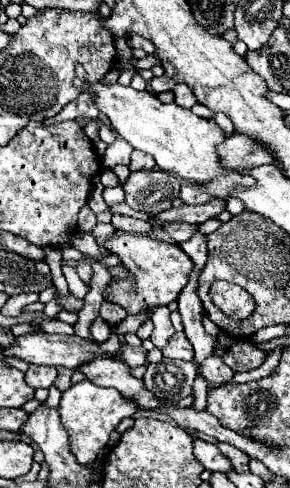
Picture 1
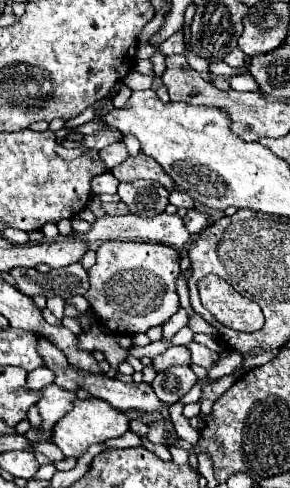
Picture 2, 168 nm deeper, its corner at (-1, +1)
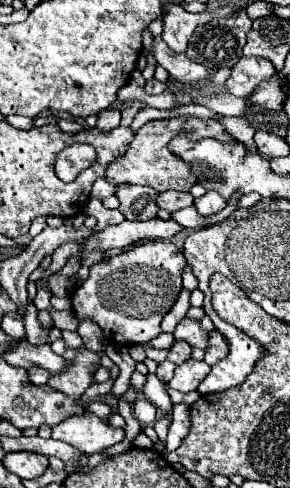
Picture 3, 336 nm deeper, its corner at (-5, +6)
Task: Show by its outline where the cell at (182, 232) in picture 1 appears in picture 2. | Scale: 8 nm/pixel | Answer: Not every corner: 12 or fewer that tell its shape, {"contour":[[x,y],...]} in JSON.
{"contour":[[190,209],[184,225],[192,235],[198,235],[208,225],[208,215]]}

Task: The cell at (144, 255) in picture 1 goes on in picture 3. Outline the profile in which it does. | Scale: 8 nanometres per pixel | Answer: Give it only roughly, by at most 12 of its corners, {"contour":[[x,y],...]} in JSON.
{"contour":[[142,242],[90,266],[78,320],[148,344],[182,290],[186,258]]}

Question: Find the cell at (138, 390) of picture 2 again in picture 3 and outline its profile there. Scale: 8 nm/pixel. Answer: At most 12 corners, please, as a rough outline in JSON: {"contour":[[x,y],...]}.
{"contour":[[26,340],[2,354],[12,366],[46,368],[52,374],[68,364],[50,346]]}

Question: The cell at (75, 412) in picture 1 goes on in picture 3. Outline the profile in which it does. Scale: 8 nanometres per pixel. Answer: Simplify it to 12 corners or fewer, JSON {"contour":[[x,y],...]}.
{"contour":[[92,412],[54,426],[52,438],[86,454],[122,442],[112,428]]}

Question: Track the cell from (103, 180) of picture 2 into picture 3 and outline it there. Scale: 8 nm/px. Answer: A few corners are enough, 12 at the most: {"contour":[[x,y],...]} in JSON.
{"contour":[[104,178],[96,180],[90,196],[104,200],[114,194]]}

